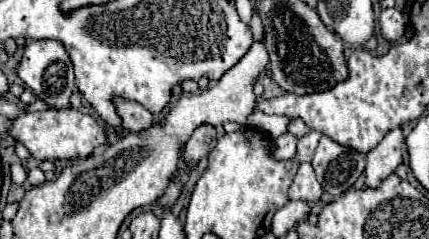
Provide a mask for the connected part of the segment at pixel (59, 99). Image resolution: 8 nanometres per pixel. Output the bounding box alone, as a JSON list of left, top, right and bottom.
[17,40,75,108]

